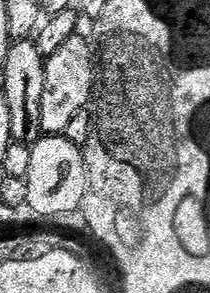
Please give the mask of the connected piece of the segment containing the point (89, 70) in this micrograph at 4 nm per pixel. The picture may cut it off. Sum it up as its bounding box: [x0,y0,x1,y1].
[41,34,98,136]

